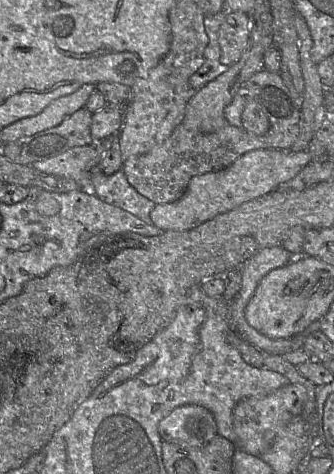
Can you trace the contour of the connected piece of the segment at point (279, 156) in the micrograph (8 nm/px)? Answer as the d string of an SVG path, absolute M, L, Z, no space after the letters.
M309 150L249 151L222 170L192 177L181 198L171 203L156 204L153 207L150 212L151 222L163 231L183 231L194 228L218 214L277 189L282 183L294 178L311 161Z

